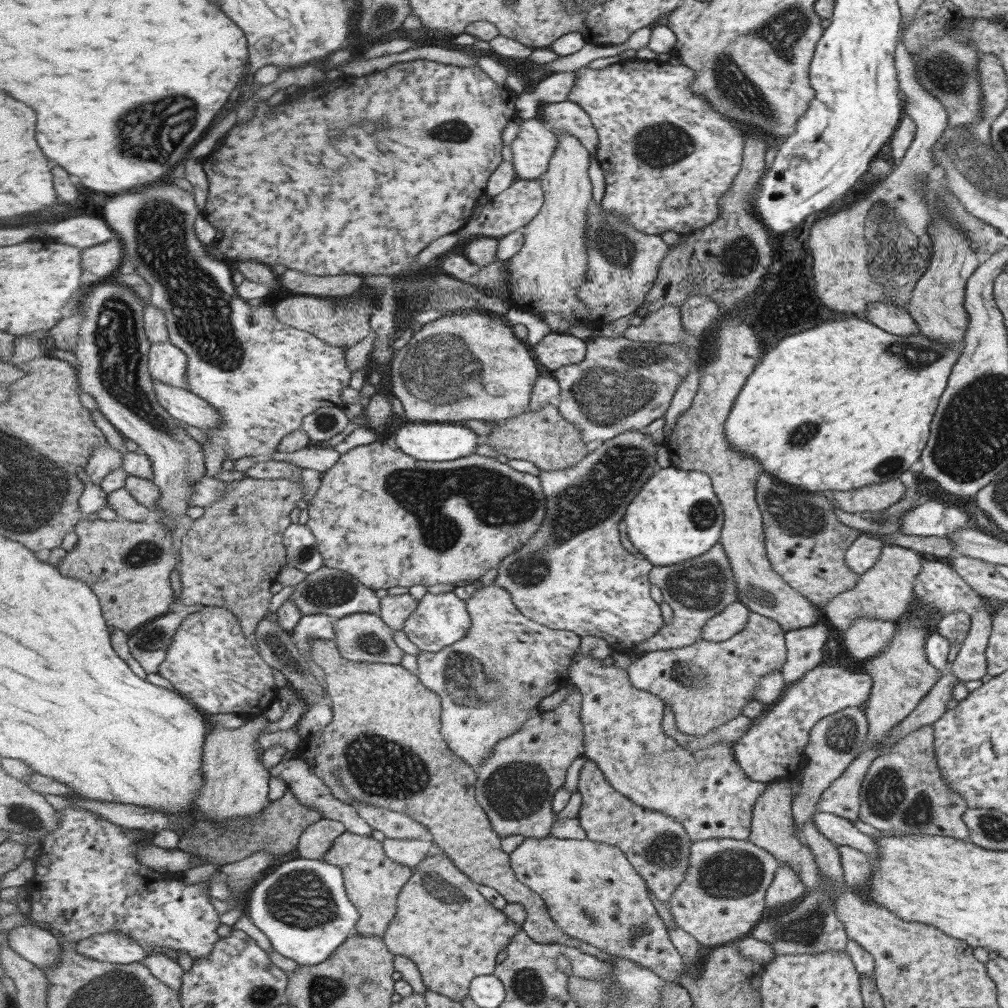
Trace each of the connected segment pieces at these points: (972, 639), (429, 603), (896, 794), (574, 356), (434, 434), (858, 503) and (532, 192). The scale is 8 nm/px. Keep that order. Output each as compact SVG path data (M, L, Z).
M976 608L970 617L968 634L960 643L959 651L949 664L948 671L961 683L979 680L986 673L985 647L991 632L991 616Z
M453 591L438 594L426 593L419 601L418 610L410 616L403 629L422 651L436 653L466 638L470 634L473 623L466 601L461 600Z
M931 725L916 728L871 761L859 791L861 821L891 836L927 835L967 840L968 830L962 821L966 806L940 775L932 734Z
M551 332L533 346L533 351L539 357L539 362L553 373L567 364L583 362L586 357L586 341L567 332Z
M409 422L402 426L394 436L396 444L402 452L416 460L431 463L445 463L470 456L475 453L475 449L479 445L479 438L481 438L464 424L433 422Z
M896 479L887 483L862 486L845 492L829 492L837 503L837 509L849 513L881 513L885 508L899 501L905 494L905 486Z
M521 179L516 181L499 196L490 199L482 209L477 219L471 219L460 232L461 238L469 236L501 238L517 232L526 227L542 209L544 205L545 189L541 186L540 179Z

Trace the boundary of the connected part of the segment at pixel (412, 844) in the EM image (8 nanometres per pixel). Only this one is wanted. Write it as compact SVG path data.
M385 838L383 844L388 857L411 868L415 868L422 860L431 857L429 854L433 848L433 840Z

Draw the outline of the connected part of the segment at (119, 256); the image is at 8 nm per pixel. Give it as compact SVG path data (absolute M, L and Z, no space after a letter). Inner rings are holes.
M111 240L93 248L82 250L82 265L84 270L91 272L95 280L108 278L116 273L121 262L126 260L124 241Z

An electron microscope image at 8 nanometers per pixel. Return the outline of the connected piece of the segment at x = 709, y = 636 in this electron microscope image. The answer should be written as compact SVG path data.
M737 601L711 618L703 627L700 638L711 642L729 640L746 626L748 619L749 609Z

